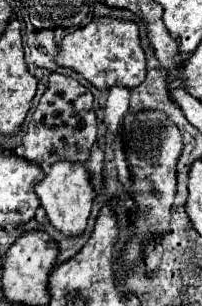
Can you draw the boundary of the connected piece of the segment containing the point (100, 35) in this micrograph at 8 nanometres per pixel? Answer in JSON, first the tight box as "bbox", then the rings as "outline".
{"bbox":[55,17,147,89],"outline":[[[109,17],[95,19],[89,25],[65,35],[55,61],[61,67],[69,67],[81,73],[97,89],[111,89],[115,85],[133,89],[145,81],[147,73],[147,63],[139,43],[137,25],[133,21],[121,21]]]}

